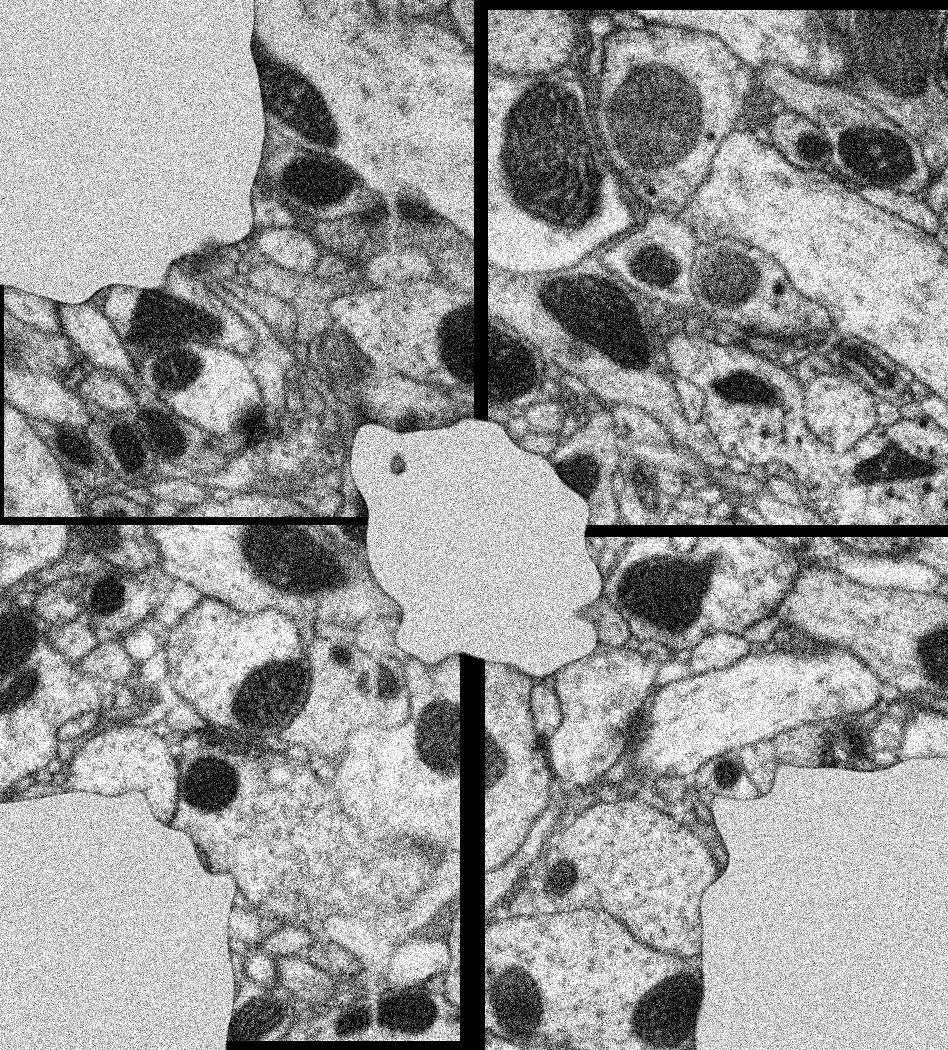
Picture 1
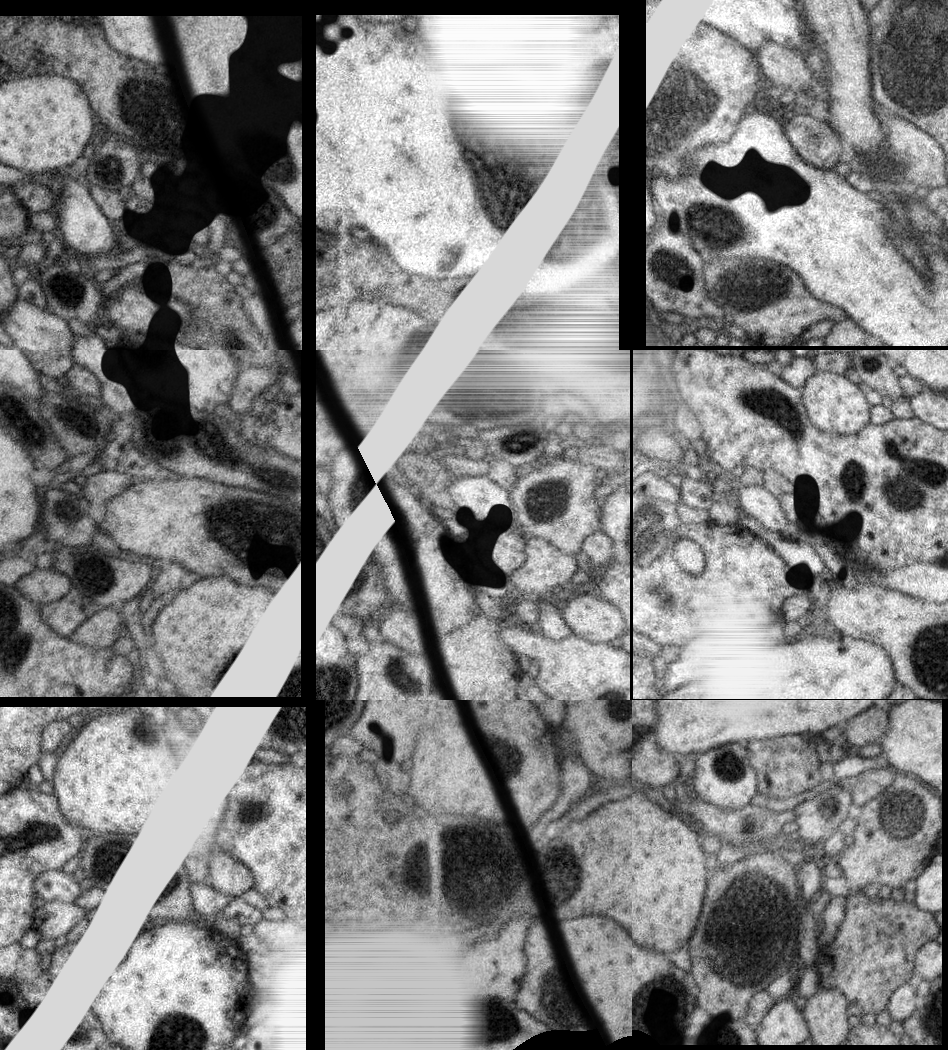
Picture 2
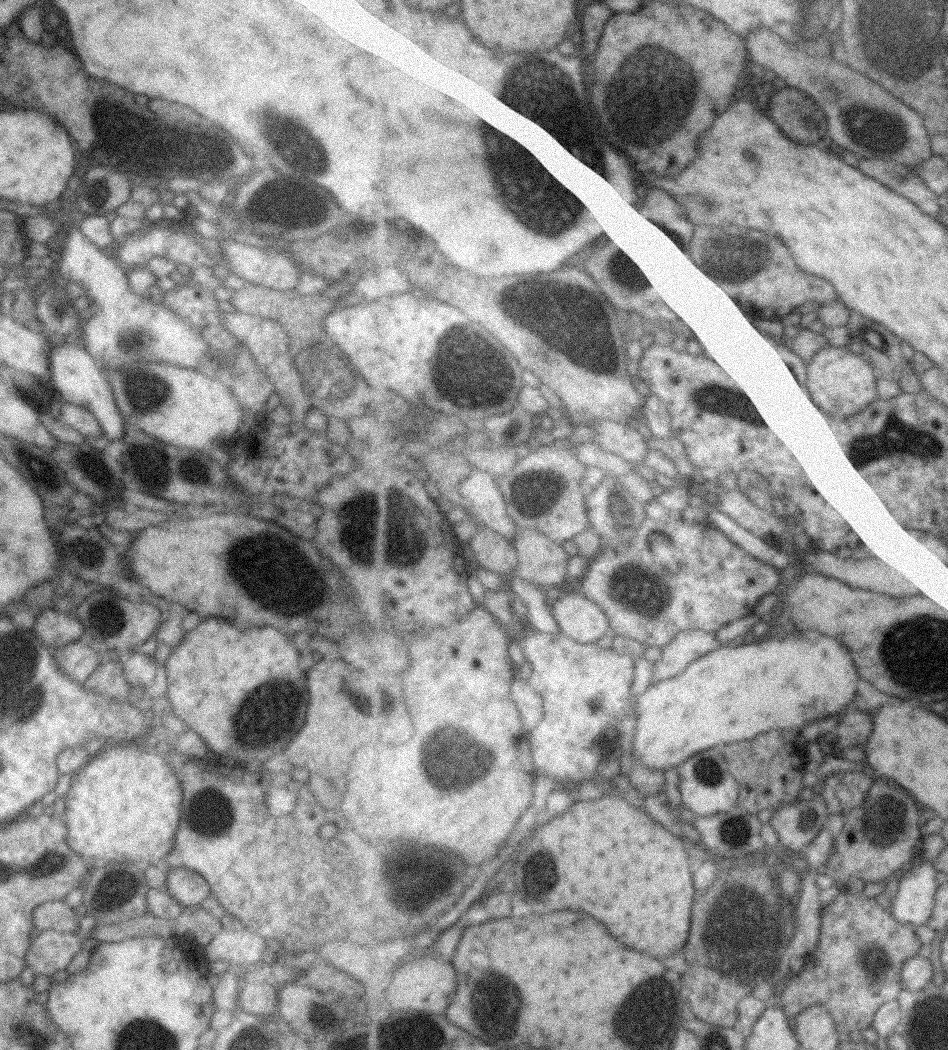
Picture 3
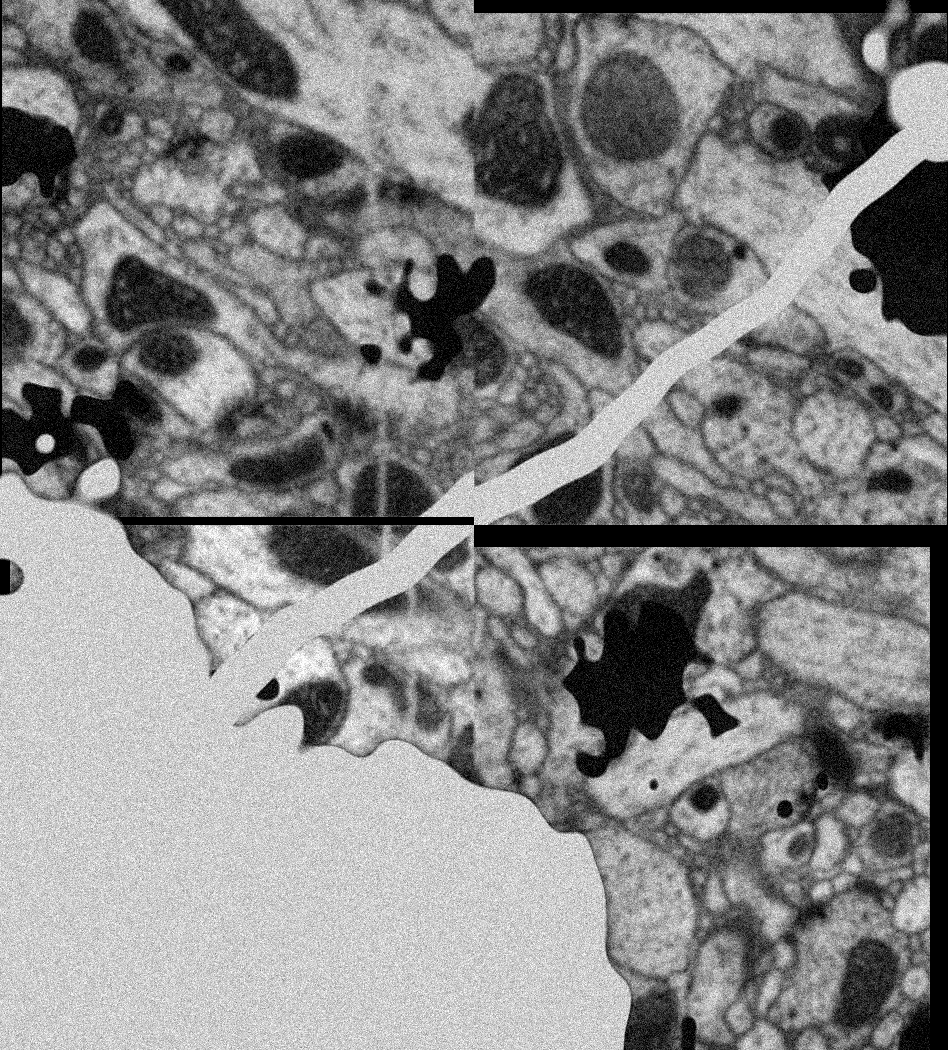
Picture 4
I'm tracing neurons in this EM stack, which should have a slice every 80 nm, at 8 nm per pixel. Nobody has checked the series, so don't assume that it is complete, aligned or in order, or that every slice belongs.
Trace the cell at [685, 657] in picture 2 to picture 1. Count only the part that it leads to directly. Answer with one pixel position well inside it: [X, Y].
[722, 651]

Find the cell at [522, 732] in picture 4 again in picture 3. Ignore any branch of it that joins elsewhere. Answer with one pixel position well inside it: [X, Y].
[531, 705]

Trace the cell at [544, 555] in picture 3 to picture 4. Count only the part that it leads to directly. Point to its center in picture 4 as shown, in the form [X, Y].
[574, 587]

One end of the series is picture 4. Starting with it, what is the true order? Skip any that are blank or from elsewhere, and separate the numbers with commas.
4, 1, 3, 2

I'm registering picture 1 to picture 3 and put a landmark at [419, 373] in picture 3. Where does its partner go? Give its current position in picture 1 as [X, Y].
[429, 358]

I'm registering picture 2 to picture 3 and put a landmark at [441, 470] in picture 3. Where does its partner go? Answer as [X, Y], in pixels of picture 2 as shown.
[441, 480]

